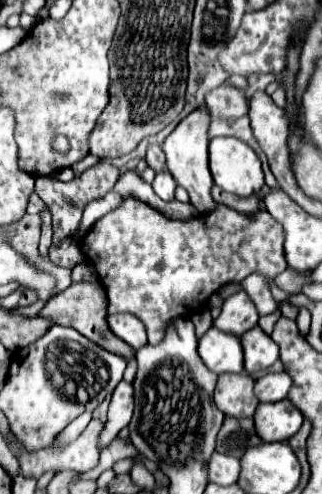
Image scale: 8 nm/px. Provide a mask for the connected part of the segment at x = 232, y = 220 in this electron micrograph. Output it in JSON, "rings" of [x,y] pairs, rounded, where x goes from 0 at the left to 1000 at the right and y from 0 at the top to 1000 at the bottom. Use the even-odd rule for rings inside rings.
{"rings":[[[401,399],[357,427],[314,439],[289,455],[289,464],[258,480],[264,516],[301,545],[301,557],[332,589],[339,634],[425,638],[450,654],[463,694],[475,698],[506,686],[512,658],[531,646],[630,621],[630,613],[655,601],[655,593],[668,593],[686,577],[724,569],[748,573],[780,553],[804,553],[823,557],[829,565],[854,565],[873,549],[891,545],[891,528],[879,516],[885,480],[873,472],[873,455],[860,455],[860,447],[848,447],[848,439],[835,439],[823,423],[798,427],[773,443],[755,431],[730,431],[699,415],[674,415],[661,427],[637,431],[637,439],[618,435],[599,443],[587,447],[519,443],[500,427],[463,419],[444,407]],[[599,443],[630,443],[637,455],[612,455],[612,447]]]}

